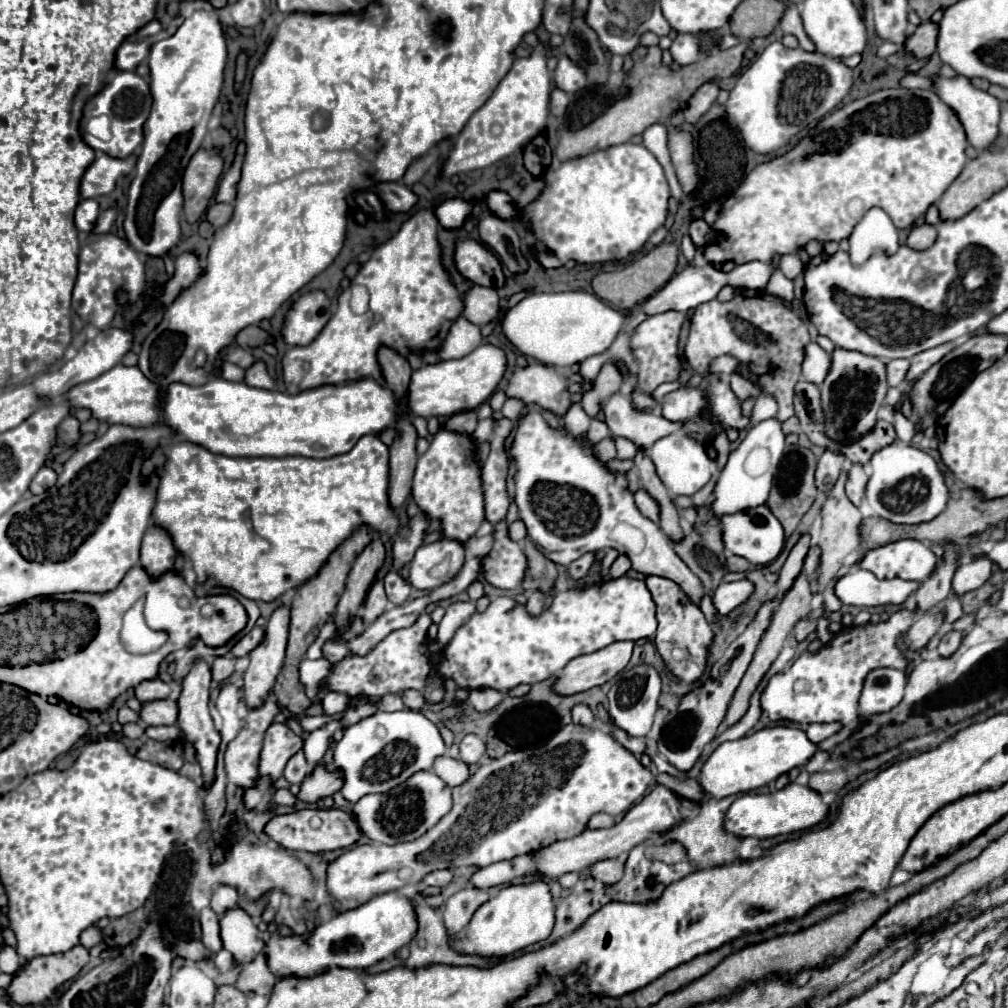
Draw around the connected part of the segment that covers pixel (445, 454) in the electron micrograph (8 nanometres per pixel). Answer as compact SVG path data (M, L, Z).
M441 428L433 436L429 450L417 460L411 496L429 520L439 520L443 538L465 542L475 536L481 522L485 520L481 466L477 462L475 438Z

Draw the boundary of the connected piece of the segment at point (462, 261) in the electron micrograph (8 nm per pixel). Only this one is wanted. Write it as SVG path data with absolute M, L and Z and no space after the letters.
M459 238L455 242L455 266L467 280L479 286L505 286L505 274L501 272L499 258L477 240Z

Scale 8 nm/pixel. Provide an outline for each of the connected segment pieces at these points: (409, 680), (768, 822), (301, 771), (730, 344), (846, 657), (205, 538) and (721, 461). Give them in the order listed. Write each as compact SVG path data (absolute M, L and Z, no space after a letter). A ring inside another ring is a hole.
M423 612L413 626L391 632L369 654L345 656L343 660L331 666L331 672L321 680L319 690L343 692L349 696L367 694L371 700L377 700L389 692L403 692L407 688L423 690L427 682L427 674L431 670L429 650L427 650L427 628L429 626L431 626L431 618L427 612Z
M791 782L785 788L767 792L767 794L757 794L757 792L741 794L729 806L723 820L723 828L727 834L739 836L739 838L773 838L779 834L791 834L819 824L825 818L827 810L829 806L821 802L821 796L817 792L813 792L803 784Z
M299 750L297 754L293 754L293 756L289 758L289 762L287 762L285 770L283 770L283 776L285 776L291 784L301 784L301 782L305 780L305 776L307 776L309 768L311 768L311 766L305 762L303 752Z
M737 288L733 300L729 300L729 302L711 300L711 302L697 306L691 317L689 336L685 346L685 358L689 366L699 374L705 374L709 362L721 354L733 354L743 366L749 362L755 364L751 376L757 380L757 384L763 388L763 392L771 394L777 400L777 404L779 404L777 418L783 422L793 416L793 390L795 390L795 384L799 382L799 376L801 376L803 346L811 340L811 336L809 336L805 322L791 310L789 302L785 302L785 300L781 302L777 296L773 296L773 300L763 300L763 294L765 292L759 292L759 290ZM745 326L753 326L755 330L759 330L763 334L741 334L741 332L745 332Z
M909 606L893 612L889 620L843 628L819 652L803 652L793 664L771 676L761 692L761 710L771 722L787 720L797 724L839 722L849 734L859 726L859 696L867 674L875 668L907 668L907 658L899 648L899 638L917 618L919 608Z
M373 434L363 436L353 450L349 450L347 454L339 454L339 456L331 456L331 458L323 458L323 460L315 460L315 458L305 458L305 456L283 456L283 458L233 458L233 456L223 456L223 454L213 454L209 450L203 450L201 446L191 446L191 442L167 442L157 446L151 456L143 462L141 466L141 478L147 484L149 478L157 474L159 476L159 486L157 486L157 502L153 508L153 524L157 528L163 528L167 532L167 536L171 538L173 546L177 548L179 554L183 554L185 558L191 560L193 570L197 574L197 584L205 584L209 580L215 582L215 586L221 588L231 588L235 592L239 592L241 596L249 598L249 600L265 600L271 602L275 598L279 598L283 592L287 592L289 588L297 588L299 584L307 582L307 578L315 576L319 566L323 566L323 562L329 558L329 554L363 522L371 528L375 528L379 534L389 532L395 534L399 528L397 516L395 512L389 508L387 502L387 478L389 478L389 450L387 446Z
M723 430L715 436L713 446L715 446L715 450L717 450L716 461L718 468L719 470L722 470L726 465L729 456L729 440L727 440L727 436L725 436L725 432L723 432Z

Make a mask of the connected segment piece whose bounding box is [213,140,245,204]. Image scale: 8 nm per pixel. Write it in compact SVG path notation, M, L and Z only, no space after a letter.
M241 140L237 144L237 152L235 152L235 160L231 164L231 168L223 174L219 186L217 186L217 192L215 192L215 202L225 202L225 204L231 204L235 200L235 194L237 194L237 182L241 178L241 164L243 164L243 154L245 154L245 142Z

